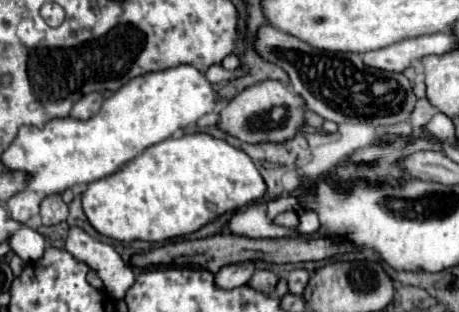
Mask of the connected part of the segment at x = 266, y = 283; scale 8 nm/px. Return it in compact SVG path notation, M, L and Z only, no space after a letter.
M255 270L255 274L249 280L249 286L253 286L259 292L273 294L277 282L279 282L279 276L275 272L271 272L271 270Z

